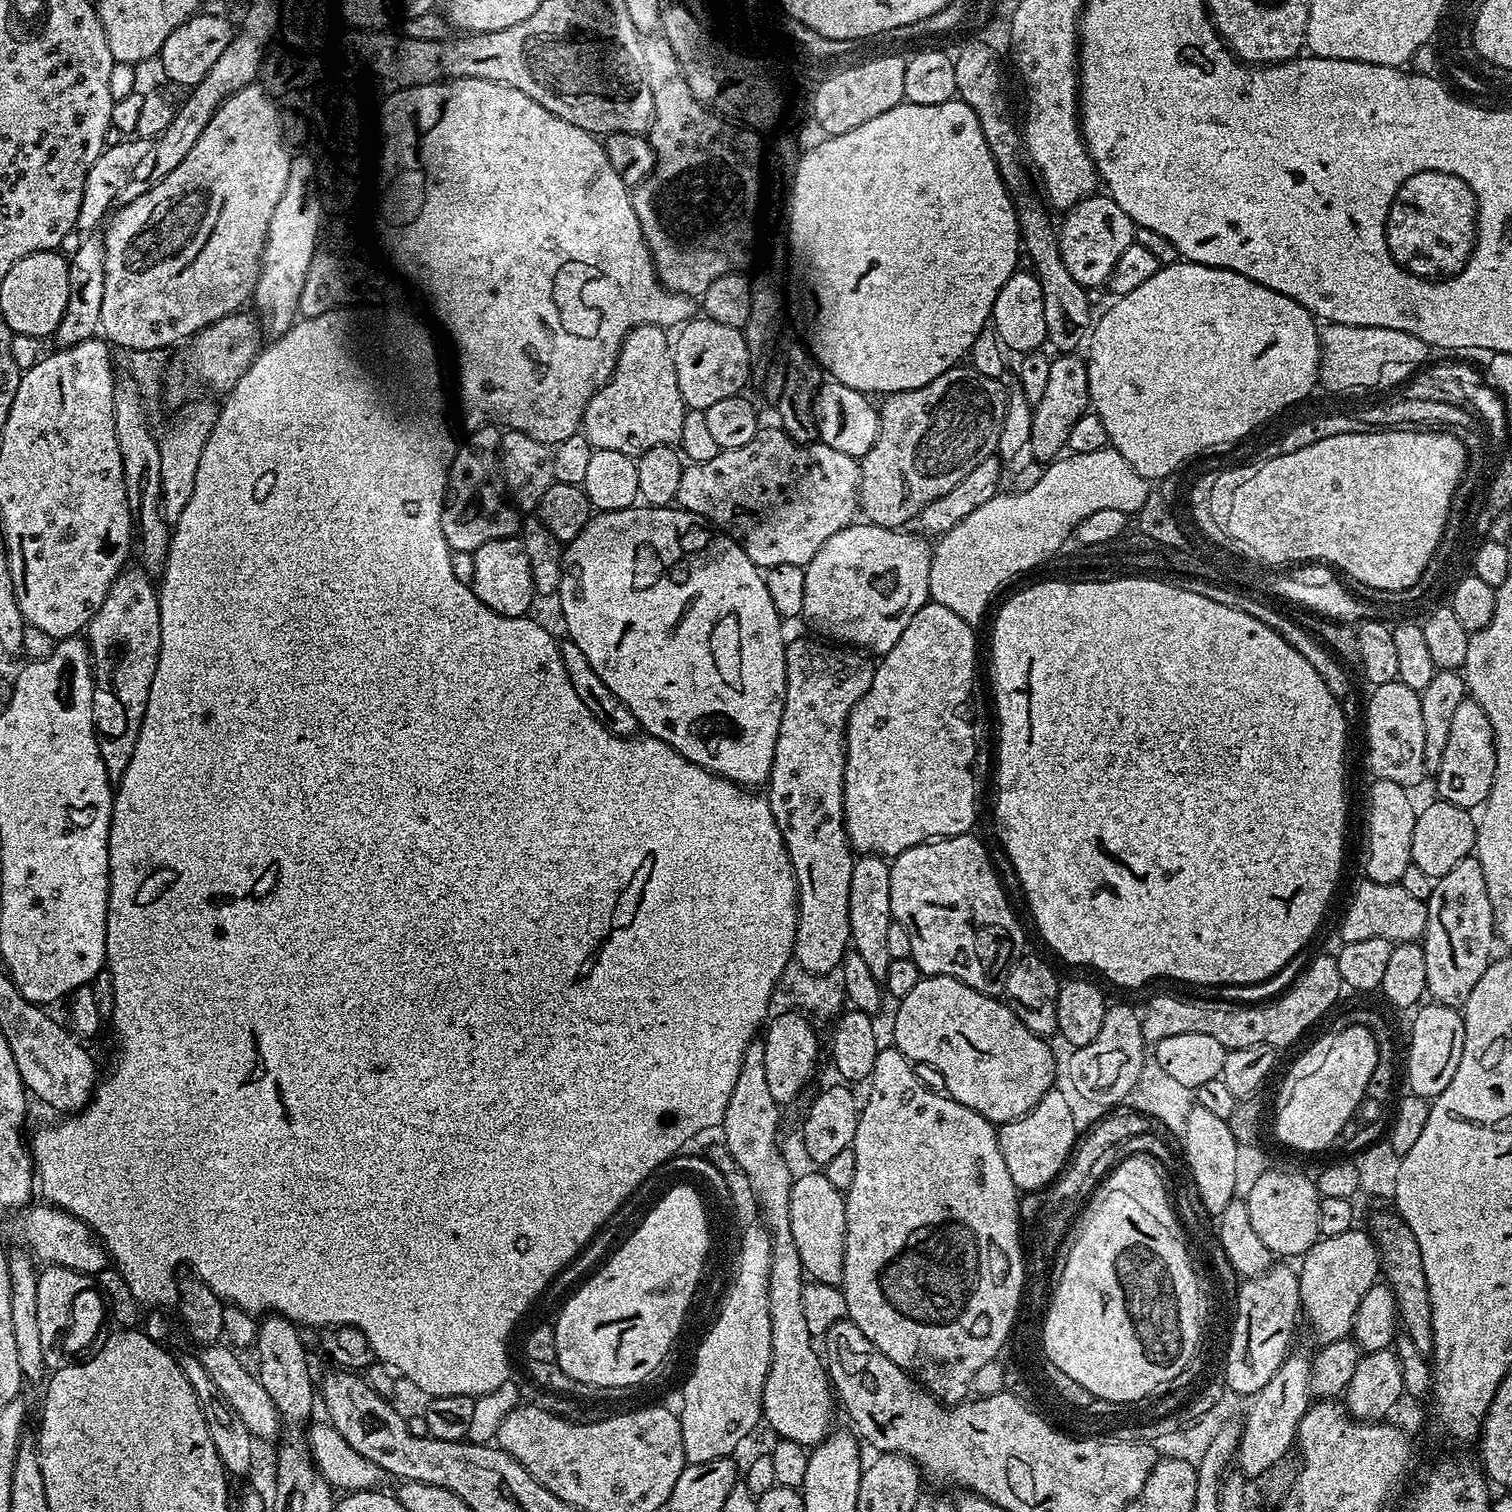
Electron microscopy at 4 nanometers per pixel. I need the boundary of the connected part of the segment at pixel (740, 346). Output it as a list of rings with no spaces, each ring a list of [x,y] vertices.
[[[693,318],[683,325],[676,334],[672,349],[672,361],[678,378],[678,390],[684,399],[685,409],[703,410],[714,406],[714,402],[719,402],[722,398],[738,396],[745,391],[744,387],[747,386],[748,380],[750,381],[752,363],[748,358],[746,338],[741,329],[734,326],[722,326],[722,322],[714,322],[707,318]]]

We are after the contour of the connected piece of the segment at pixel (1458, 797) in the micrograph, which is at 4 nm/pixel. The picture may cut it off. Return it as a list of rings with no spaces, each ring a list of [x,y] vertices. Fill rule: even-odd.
[[[1465,698],[1450,718],[1450,738],[1446,742],[1440,768],[1434,773],[1435,795],[1459,808],[1476,810],[1484,799],[1491,797],[1498,774],[1494,770],[1496,748],[1492,744],[1490,718],[1478,706],[1478,702]]]

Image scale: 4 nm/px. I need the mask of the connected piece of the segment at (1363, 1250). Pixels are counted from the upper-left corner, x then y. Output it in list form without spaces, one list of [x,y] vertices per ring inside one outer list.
[[[1354,1226],[1346,1234],[1321,1236],[1299,1257],[1300,1312],[1308,1319],[1308,1328],[1323,1346],[1343,1340],[1353,1331],[1356,1311],[1366,1294],[1378,1282],[1380,1257],[1376,1251],[1376,1241],[1367,1231],[1359,1232]]]

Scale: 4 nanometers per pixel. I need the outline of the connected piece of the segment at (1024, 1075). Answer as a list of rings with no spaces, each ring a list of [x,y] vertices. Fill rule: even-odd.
[[[924,976],[910,994],[899,997],[897,1004],[900,1005],[892,1020],[891,1043],[906,1059],[917,1065],[929,1064],[944,1079],[942,1088],[947,1095],[992,1124],[999,1126],[1017,1120],[1054,1086],[1056,1060],[1048,1045],[1051,1043],[1031,1032],[1003,999],[974,990],[949,976]]]

